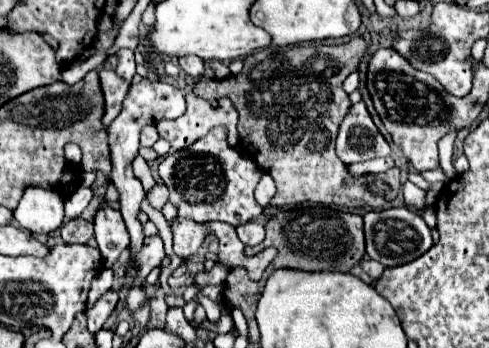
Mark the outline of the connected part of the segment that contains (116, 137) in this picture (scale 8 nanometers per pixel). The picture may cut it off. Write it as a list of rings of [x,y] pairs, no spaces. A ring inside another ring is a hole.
[[[141,80],[139,84],[133,84],[129,88],[129,94],[123,102],[123,110],[121,114],[111,122],[109,126],[109,148],[111,148],[111,182],[115,184],[117,192],[121,194],[121,214],[123,220],[127,224],[127,230],[131,234],[131,254],[135,254],[137,250],[141,250],[143,246],[143,232],[141,232],[141,222],[137,220],[137,214],[141,212],[141,202],[145,198],[143,186],[141,182],[135,178],[131,162],[137,158],[139,152],[139,132],[143,126],[147,124],[157,124],[159,120],[175,120],[185,112],[185,94],[179,88],[173,88],[171,84],[165,82],[151,82],[151,80]]]

